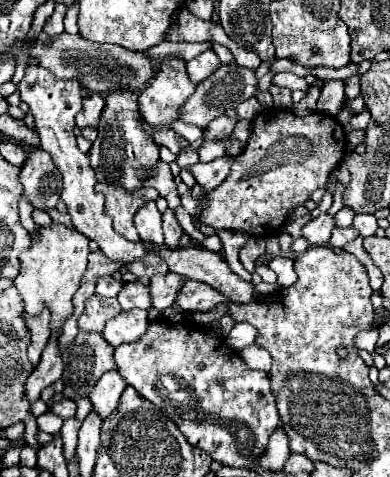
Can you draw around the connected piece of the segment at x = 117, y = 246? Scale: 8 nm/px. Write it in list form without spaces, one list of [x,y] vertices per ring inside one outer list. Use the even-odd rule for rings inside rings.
[[[28,63],[26,73],[24,73],[22,81],[18,83],[18,93],[20,93],[22,101],[30,105],[30,113],[36,119],[36,131],[38,131],[38,137],[40,137],[40,147],[46,149],[54,157],[54,163],[62,173],[62,181],[64,181],[62,201],[68,207],[68,215],[72,217],[72,225],[82,235],[96,241],[98,249],[104,251],[104,255],[108,259],[114,259],[114,263],[122,263],[126,267],[128,263],[142,259],[146,255],[144,245],[140,241],[132,243],[112,229],[112,219],[108,219],[108,215],[104,213],[104,195],[94,189],[96,177],[94,177],[90,159],[88,159],[86,153],[82,153],[76,147],[76,139],[74,139],[72,129],[76,125],[74,117],[82,109],[80,83],[76,79],[66,79],[66,81],[56,79],[50,71],[42,69],[40,65]]]

